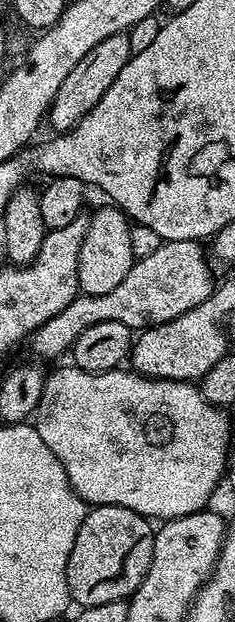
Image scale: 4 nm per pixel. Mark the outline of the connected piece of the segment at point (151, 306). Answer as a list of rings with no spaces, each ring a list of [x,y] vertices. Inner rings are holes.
[[[199,241],[163,242],[160,248],[156,248],[156,252],[152,252],[152,256],[137,259],[124,280],[112,292],[104,295],[79,293],[72,304],[64,308],[64,312],[56,312],[52,320],[34,331],[28,346],[42,358],[58,358],[65,350],[67,353],[80,332],[84,332],[92,324],[119,322],[132,332],[141,332],[191,311],[211,295],[216,285],[216,278],[212,276],[201,246],[203,245]]]

